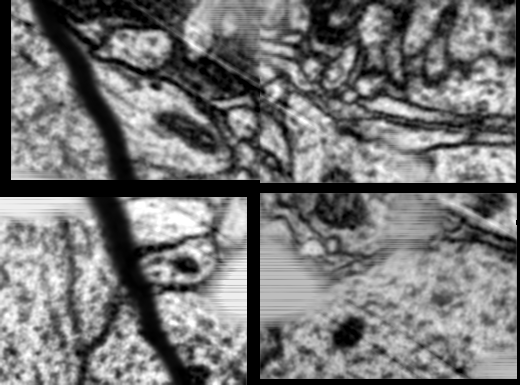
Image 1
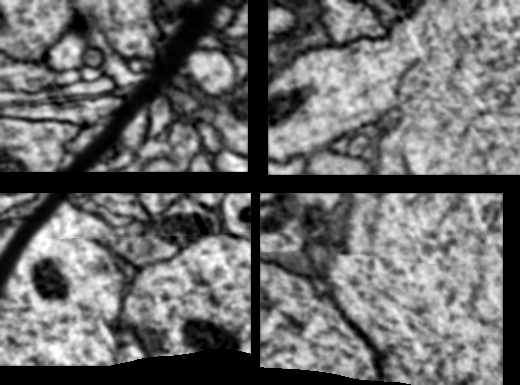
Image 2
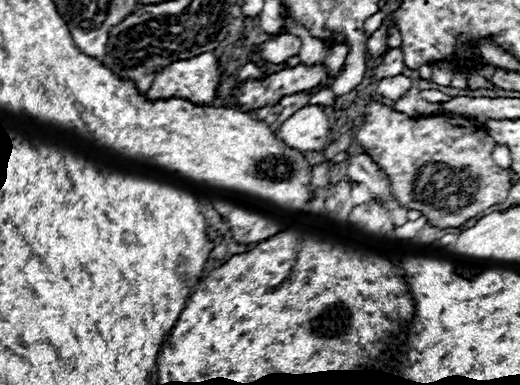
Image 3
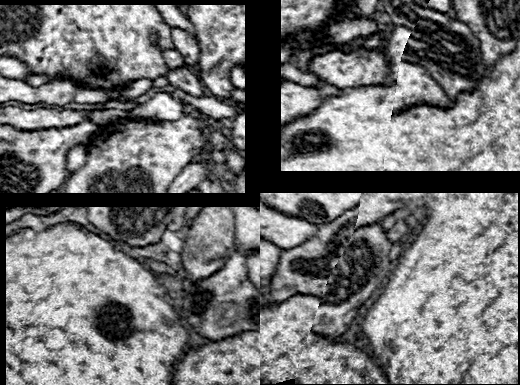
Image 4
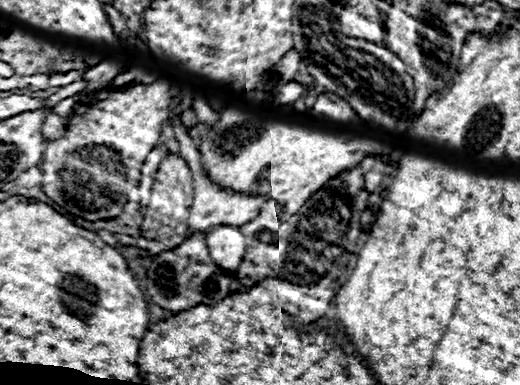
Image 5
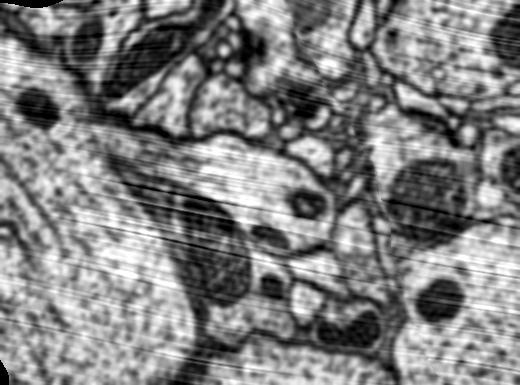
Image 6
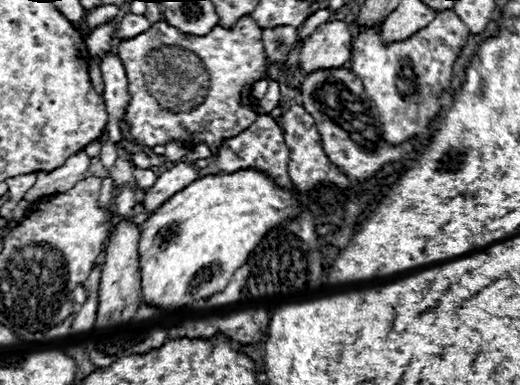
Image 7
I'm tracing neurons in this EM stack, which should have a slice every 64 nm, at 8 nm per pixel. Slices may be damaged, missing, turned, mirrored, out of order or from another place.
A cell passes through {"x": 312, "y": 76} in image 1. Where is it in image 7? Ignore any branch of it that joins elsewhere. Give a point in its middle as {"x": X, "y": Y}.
{"x": 116, "y": 99}

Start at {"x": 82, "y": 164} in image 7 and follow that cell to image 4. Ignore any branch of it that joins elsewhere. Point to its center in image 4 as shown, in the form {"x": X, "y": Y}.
{"x": 142, "y": 85}

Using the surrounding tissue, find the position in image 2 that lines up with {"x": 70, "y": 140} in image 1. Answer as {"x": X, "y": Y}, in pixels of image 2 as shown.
{"x": 459, "y": 140}

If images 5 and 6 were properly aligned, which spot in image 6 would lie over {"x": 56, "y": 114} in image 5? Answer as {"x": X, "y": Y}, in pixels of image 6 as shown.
{"x": 465, "y": 130}

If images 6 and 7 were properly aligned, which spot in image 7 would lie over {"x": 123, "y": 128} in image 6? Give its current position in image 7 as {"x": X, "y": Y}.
{"x": 352, "y": 176}

